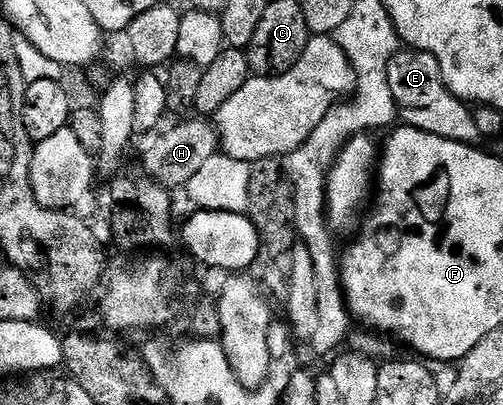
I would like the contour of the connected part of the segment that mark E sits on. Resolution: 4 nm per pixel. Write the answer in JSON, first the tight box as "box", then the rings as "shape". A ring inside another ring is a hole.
{"box":[388,49,481,145],"shape":[[[421,49],[396,52],[394,59],[390,59],[388,78],[399,120],[442,139],[450,139],[463,145],[476,145],[481,140],[481,135],[474,124],[472,109],[449,91],[440,78],[441,75],[442,67],[438,67],[438,59],[434,59],[434,55]]]}

